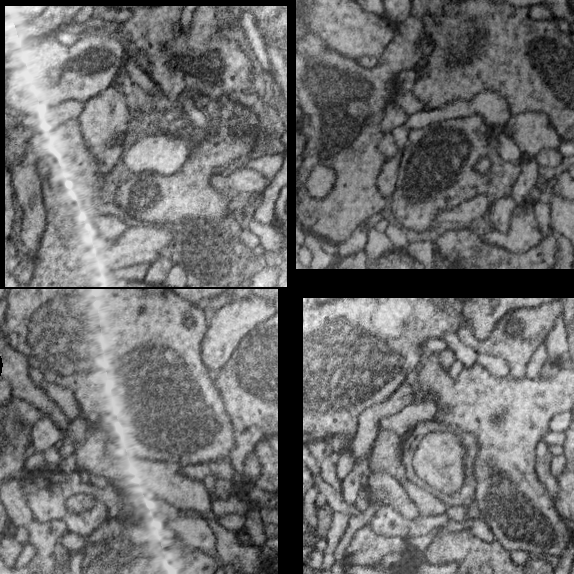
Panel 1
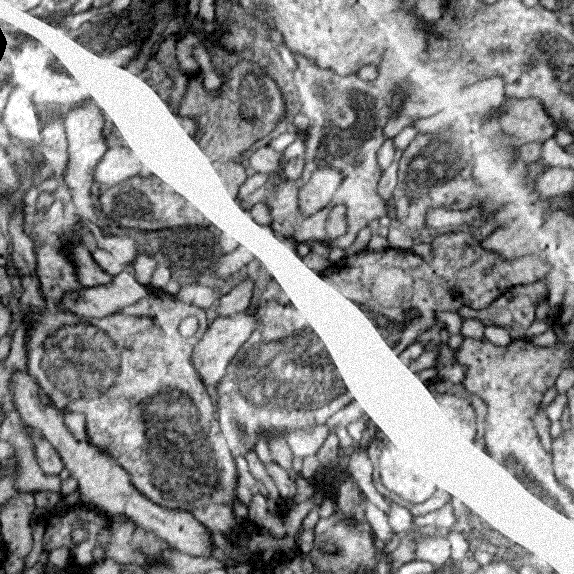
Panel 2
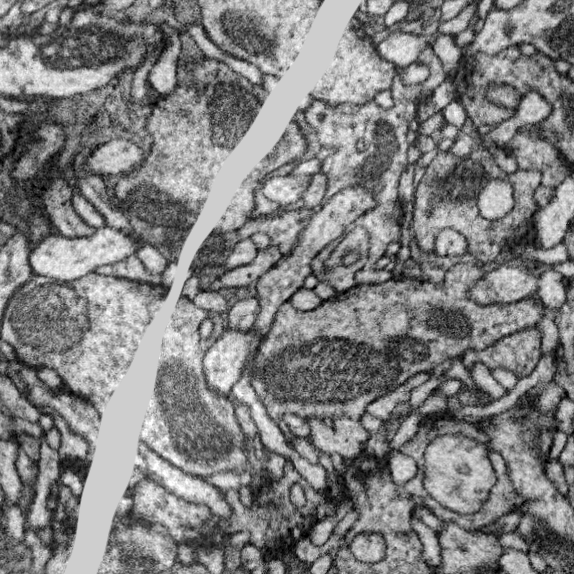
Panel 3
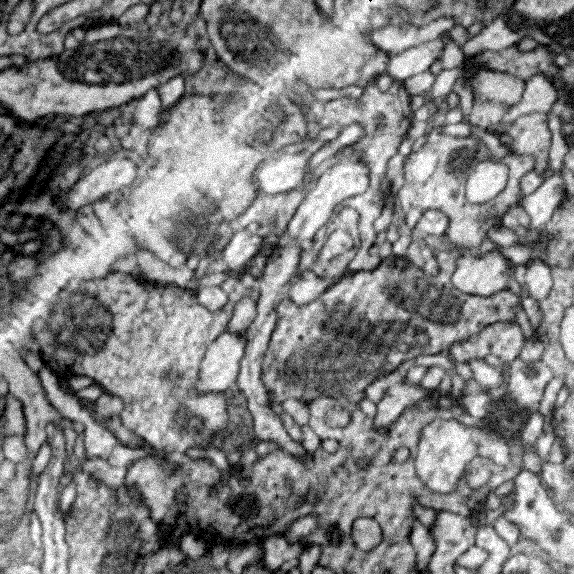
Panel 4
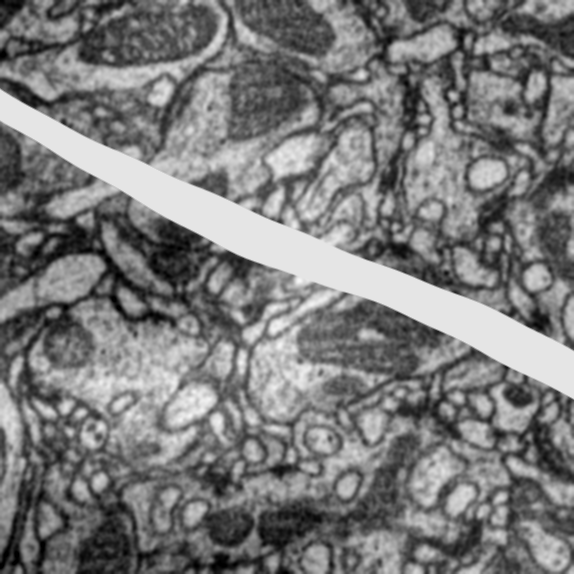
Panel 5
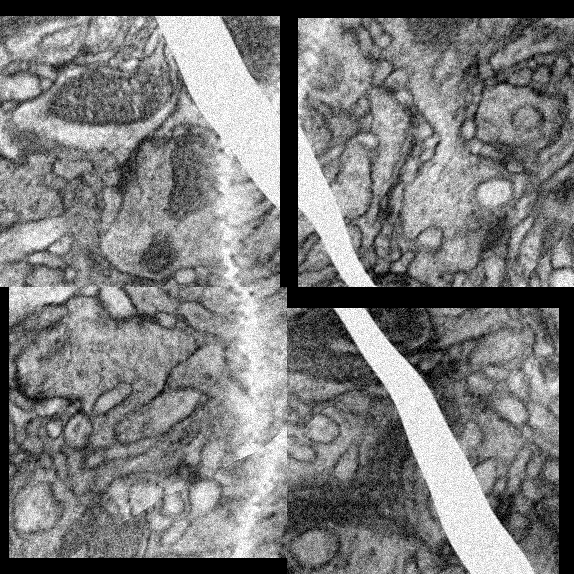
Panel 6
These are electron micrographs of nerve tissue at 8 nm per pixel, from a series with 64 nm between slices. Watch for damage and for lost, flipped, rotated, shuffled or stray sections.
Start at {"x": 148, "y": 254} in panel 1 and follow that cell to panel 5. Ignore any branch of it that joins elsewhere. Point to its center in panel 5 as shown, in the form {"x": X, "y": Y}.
{"x": 69, "y": 277}

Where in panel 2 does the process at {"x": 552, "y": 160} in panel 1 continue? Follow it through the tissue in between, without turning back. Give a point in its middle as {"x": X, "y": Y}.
{"x": 531, "y": 151}

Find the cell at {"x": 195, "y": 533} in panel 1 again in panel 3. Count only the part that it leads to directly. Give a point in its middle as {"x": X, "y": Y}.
{"x": 251, "y": 557}

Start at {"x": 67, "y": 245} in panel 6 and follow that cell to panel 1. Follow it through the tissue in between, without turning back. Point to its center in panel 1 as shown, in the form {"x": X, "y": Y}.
{"x": 113, "y": 228}

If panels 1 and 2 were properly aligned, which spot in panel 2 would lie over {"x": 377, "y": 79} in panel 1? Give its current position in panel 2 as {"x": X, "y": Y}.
{"x": 372, "y": 89}

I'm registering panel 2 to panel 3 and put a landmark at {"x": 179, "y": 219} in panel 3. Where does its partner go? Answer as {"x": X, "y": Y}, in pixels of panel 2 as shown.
{"x": 171, "y": 223}

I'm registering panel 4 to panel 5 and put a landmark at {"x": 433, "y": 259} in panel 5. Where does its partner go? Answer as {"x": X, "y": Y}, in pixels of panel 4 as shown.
{"x": 432, "y": 268}

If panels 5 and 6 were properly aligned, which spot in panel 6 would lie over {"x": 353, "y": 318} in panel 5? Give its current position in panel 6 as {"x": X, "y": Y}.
{"x": 322, "y": 329}

